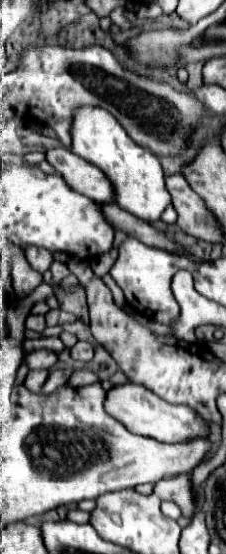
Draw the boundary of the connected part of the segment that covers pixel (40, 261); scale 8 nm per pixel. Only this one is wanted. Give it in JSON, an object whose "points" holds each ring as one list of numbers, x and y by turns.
{"points":[[27,247,25,249,25,257,29,261,29,265,39,271,39,273,45,273,51,269,53,265,53,253,47,251,47,249,35,249,35,247]]}

